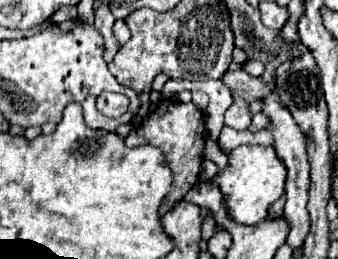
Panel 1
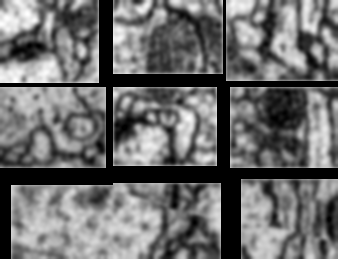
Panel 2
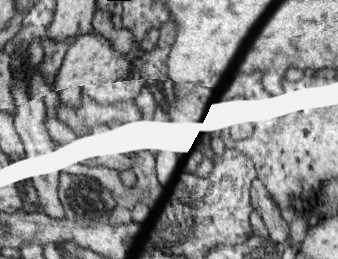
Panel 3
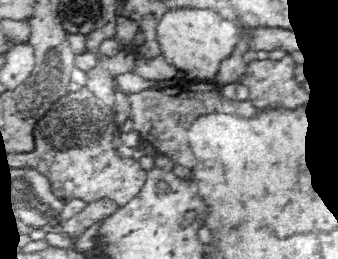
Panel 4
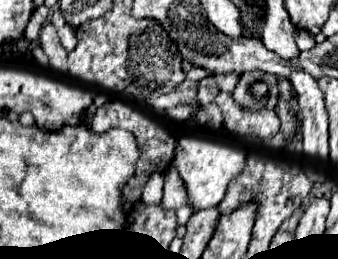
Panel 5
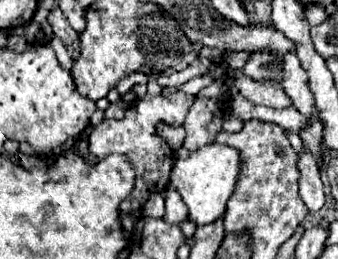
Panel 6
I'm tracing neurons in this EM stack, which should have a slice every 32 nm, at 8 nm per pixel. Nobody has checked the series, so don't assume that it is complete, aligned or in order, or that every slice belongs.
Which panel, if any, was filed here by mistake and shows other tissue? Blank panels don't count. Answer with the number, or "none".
none

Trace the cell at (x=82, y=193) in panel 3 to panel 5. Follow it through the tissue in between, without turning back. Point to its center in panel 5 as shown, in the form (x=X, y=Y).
(x=257, y=90)

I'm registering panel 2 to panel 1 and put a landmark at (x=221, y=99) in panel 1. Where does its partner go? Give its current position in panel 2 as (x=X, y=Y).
(x=188, y=118)

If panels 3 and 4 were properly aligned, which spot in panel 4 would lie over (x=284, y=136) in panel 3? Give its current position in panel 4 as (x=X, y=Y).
(x=156, y=233)

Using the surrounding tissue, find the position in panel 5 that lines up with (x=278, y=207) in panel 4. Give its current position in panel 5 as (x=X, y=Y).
(x=32, y=200)

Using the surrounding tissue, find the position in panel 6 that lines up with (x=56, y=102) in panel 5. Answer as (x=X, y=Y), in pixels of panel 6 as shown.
(x=53, y=128)

